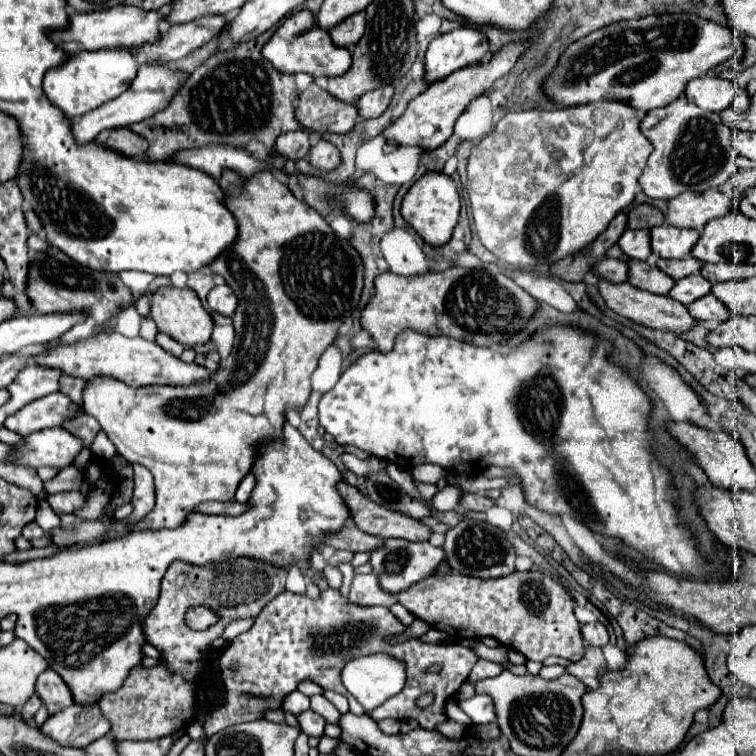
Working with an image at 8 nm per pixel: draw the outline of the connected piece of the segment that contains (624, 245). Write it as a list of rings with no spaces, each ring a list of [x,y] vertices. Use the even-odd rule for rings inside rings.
[[[626,228],[624,234],[618,240],[618,246],[624,250],[624,254],[628,258],[636,258],[636,260],[646,260],[650,250],[650,230],[630,230]]]

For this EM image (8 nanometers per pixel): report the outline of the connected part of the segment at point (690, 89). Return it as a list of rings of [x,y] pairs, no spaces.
[[[702,76],[690,80],[686,86],[686,98],[710,112],[724,112],[726,108],[734,106],[736,100],[740,102],[740,112],[750,108],[748,90],[740,90],[734,82],[718,76]]]

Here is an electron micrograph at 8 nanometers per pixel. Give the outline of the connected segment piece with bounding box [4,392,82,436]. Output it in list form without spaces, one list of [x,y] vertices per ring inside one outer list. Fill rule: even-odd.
[[[54,392],[40,400],[26,404],[22,410],[8,416],[4,426],[12,432],[28,436],[28,434],[44,430],[44,428],[64,426],[66,422],[74,420],[80,412],[82,412],[80,406],[74,404],[66,394]]]

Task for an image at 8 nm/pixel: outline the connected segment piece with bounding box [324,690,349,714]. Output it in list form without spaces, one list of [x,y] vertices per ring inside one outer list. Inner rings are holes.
[[[326,690],[326,692],[324,692],[324,698],[326,698],[326,700],[330,700],[330,702],[332,702],[332,704],[334,704],[334,706],[336,706],[336,708],[342,712],[342,714],[349,711],[349,703],[348,700],[346,700],[346,696]]]

